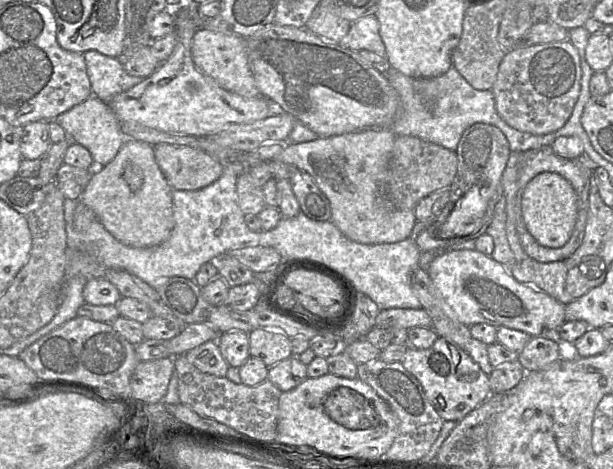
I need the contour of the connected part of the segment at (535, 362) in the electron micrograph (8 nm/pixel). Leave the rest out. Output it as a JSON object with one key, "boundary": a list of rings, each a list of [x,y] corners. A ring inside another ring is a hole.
{"boundary":[[[541,336],[532,337],[518,353],[518,361],[526,372],[544,369],[558,359],[558,343]]]}

